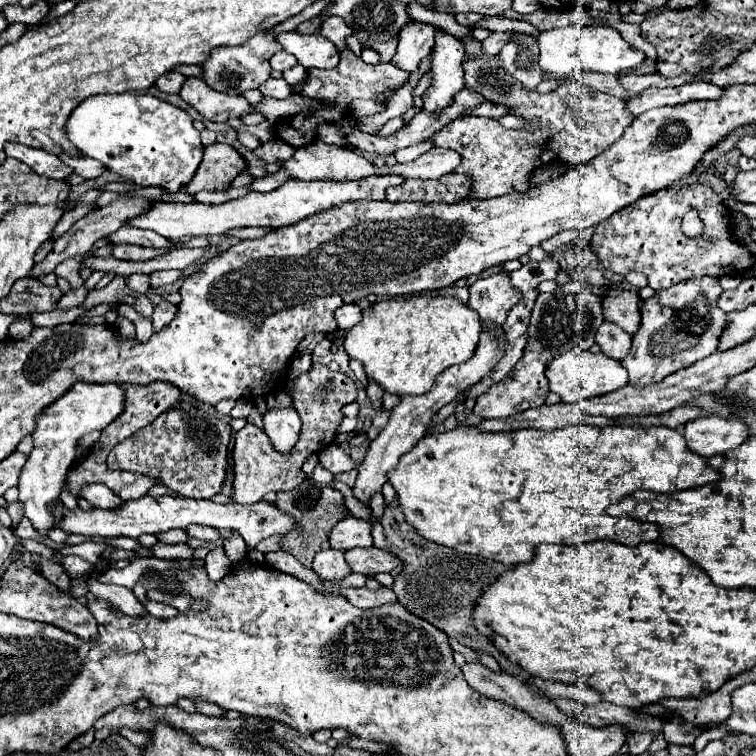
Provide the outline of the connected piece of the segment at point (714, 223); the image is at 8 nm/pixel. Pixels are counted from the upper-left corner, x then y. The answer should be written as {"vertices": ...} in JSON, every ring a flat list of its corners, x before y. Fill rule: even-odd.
{"vertices":[[671,185,663,191,655,191,655,195,645,195,639,203,633,203,599,223,591,247,605,269,619,275,627,275,629,271,645,273,649,287,655,291,703,275,743,275,753,267,755,257,731,239,729,219,731,213,721,205,719,195,713,193,709,185],[691,209,697,209,699,219,705,225,705,233,699,239,687,239,681,233,681,219]]}

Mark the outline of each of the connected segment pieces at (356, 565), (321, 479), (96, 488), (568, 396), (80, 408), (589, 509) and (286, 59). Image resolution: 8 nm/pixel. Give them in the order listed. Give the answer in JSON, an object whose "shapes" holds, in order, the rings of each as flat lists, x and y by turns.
{"shapes":[[[377,547,349,549,349,551,345,551,345,559,347,559,347,565,351,567,353,573,363,573,367,577,391,571,397,565,401,565,401,561,393,553,381,551]],[[318,463,314,469,313,481,317,483,317,485,321,485,321,487,324,487,324,485,331,485,332,481,334,479,334,475,332,475,329,471,325,470,320,463]],[[89,485,89,487,83,487,79,491,79,495,83,499,87,499,93,507,101,507,101,509,113,509,117,505,121,505,121,499,107,487,103,485]],[[577,347,551,359,547,363,545,377,549,381,549,389,553,393,557,393,563,403,577,403,581,399,599,397,599,395,617,391,627,385,627,369,619,361,615,361,603,353,591,353,591,351,583,351]],[[75,383,61,399,57,399,53,405,49,405,39,417,37,417,37,429,33,431,35,447,21,471,19,479,19,501,25,505,25,517,33,523,33,527,47,535,49,529,55,527,55,523,61,517,61,507,57,507,53,513,47,511,47,505,57,503,63,487,63,479,67,475,67,469,73,463,77,441,91,431,101,431,109,423,113,423,119,413,123,411,125,403,125,391,121,385,91,385,91,383]],[[461,425,455,427,451,431,443,431,443,433,433,433,433,435,425,435,409,453,405,453,397,467,393,471,389,471,389,483,393,485,393,489,399,495,399,507,405,515,405,521,415,527,415,531,419,531,419,535,425,535,427,541,451,547,455,551,461,553,469,553,469,555,481,555,505,565,515,565,515,563,523,563,523,561,531,561,533,559,533,549,541,543,557,543,557,545,583,545,589,541,599,541,599,539,607,539,607,541,615,541,615,543,623,543,627,547,635,547,637,543,643,541,657,541,661,531,659,527,655,527,655,523,641,523,635,519,629,519,625,515,621,517,611,517,607,515,607,507,613,503,619,503,623,497,631,495,633,491,637,491,639,487,647,489,647,491,657,491,657,493,673,493,689,488,701,487,716,481,719,481,719,473,713,471,711,467,701,467,701,463,705,463,703,457,693,455,687,445,683,435,677,429,669,429,669,427,621,427,621,425,611,425,611,427,593,427,593,425,573,425,573,427,565,427,565,429,555,429,555,431,539,431,539,429,521,429,521,431,507,431,507,433,483,433,473,425]],[[279,51,269,59,269,63,275,71,285,71,285,69,291,69,293,65,297,65,297,59,293,55,289,55,287,51]]]}

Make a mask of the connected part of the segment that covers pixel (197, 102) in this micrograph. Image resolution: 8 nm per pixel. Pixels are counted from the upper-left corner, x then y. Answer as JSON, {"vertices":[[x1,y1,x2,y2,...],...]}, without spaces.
{"vertices":[[189,77,183,83,179,97,209,121,227,121,229,117,243,117,251,111,251,105,245,97,219,93,207,87,201,77]]}

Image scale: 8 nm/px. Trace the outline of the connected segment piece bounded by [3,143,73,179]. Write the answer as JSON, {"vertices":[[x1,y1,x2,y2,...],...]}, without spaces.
{"vertices":[[5,143,5,155,13,157,25,165,29,165,33,171,37,171,43,177,49,179,67,179,73,169,67,167,57,155,47,153,43,149,33,149,27,145,15,145,15,143]]}

